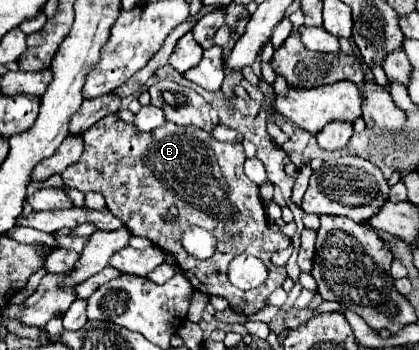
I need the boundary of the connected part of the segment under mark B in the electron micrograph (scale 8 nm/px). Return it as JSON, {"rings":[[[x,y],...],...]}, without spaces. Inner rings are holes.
{"rings":[[[112,113],[84,133],[84,153],[78,163],[62,171],[62,177],[68,187],[82,193],[102,193],[106,207],[130,229],[130,233],[148,237],[154,245],[168,249],[174,255],[196,291],[208,297],[224,297],[236,315],[248,317],[264,309],[268,295],[282,287],[288,277],[286,267],[274,265],[270,257],[278,249],[286,249],[290,239],[270,227],[258,185],[244,175],[244,161],[246,155],[242,145],[228,141],[220,143],[204,129],[166,123],[162,129],[144,133]],[[172,205],[178,209],[178,215],[166,221],[164,217]],[[190,225],[200,225],[218,239],[216,253],[210,259],[198,261],[182,247],[182,233]],[[242,253],[258,257],[270,269],[264,285],[242,291],[230,283],[226,269],[230,261]],[[214,271],[220,273],[214,275]]]}

